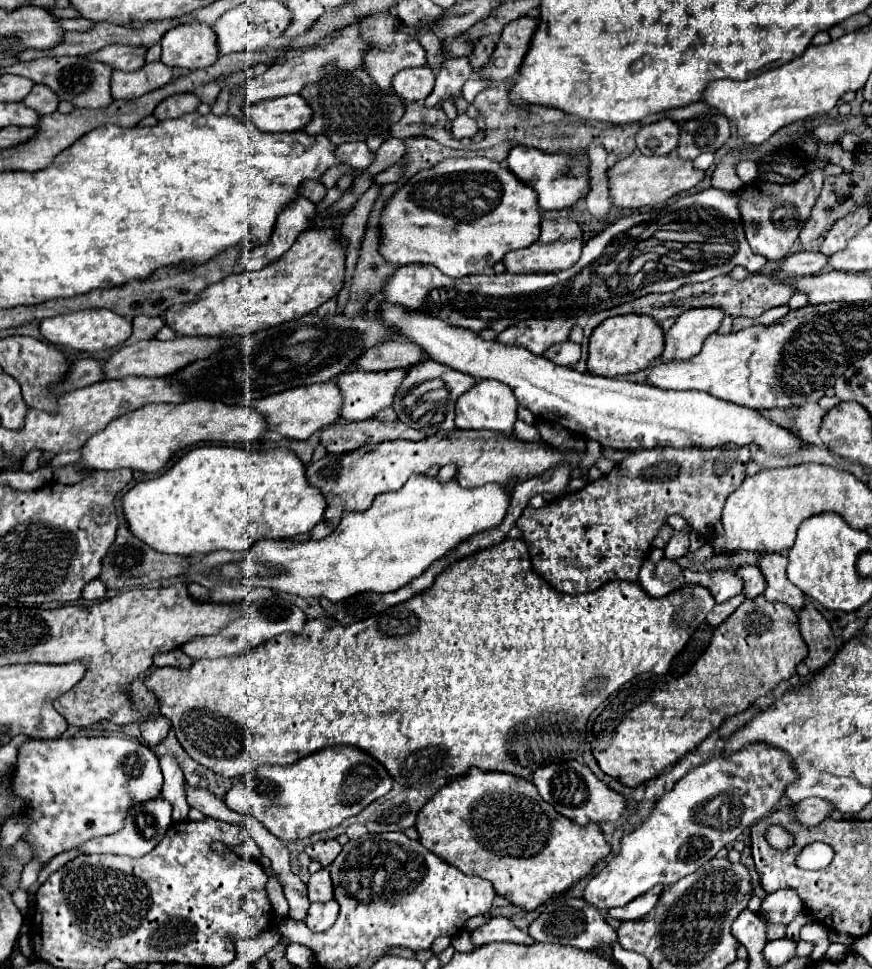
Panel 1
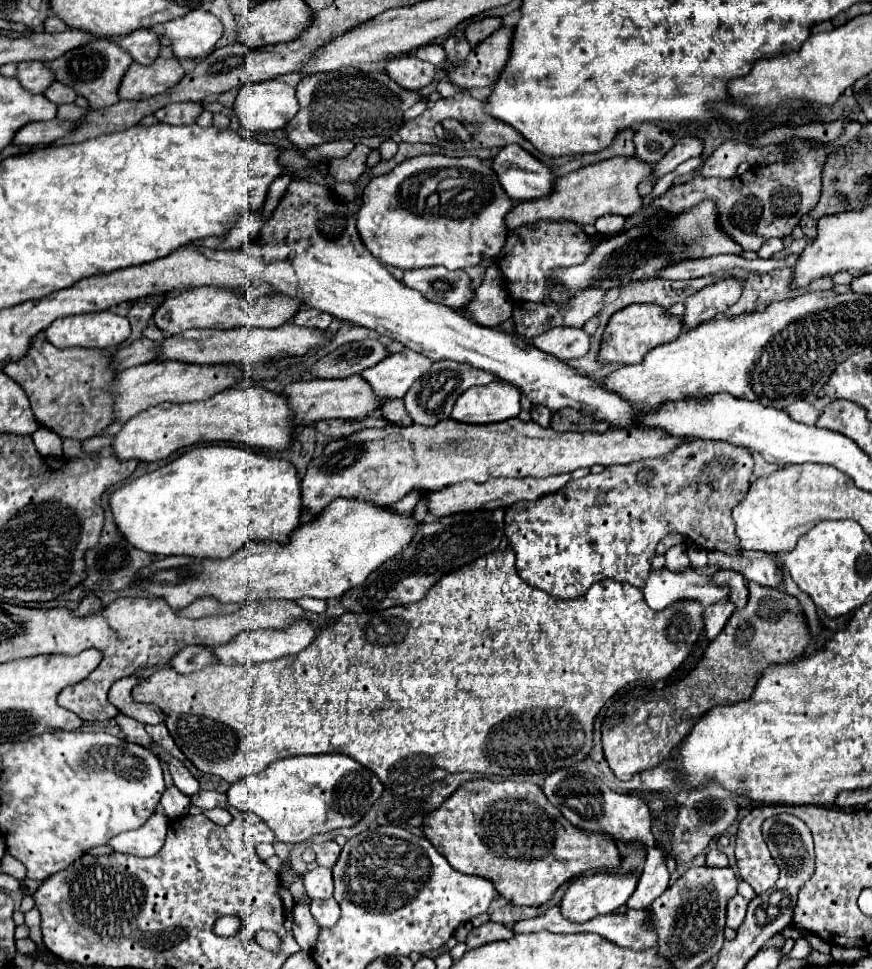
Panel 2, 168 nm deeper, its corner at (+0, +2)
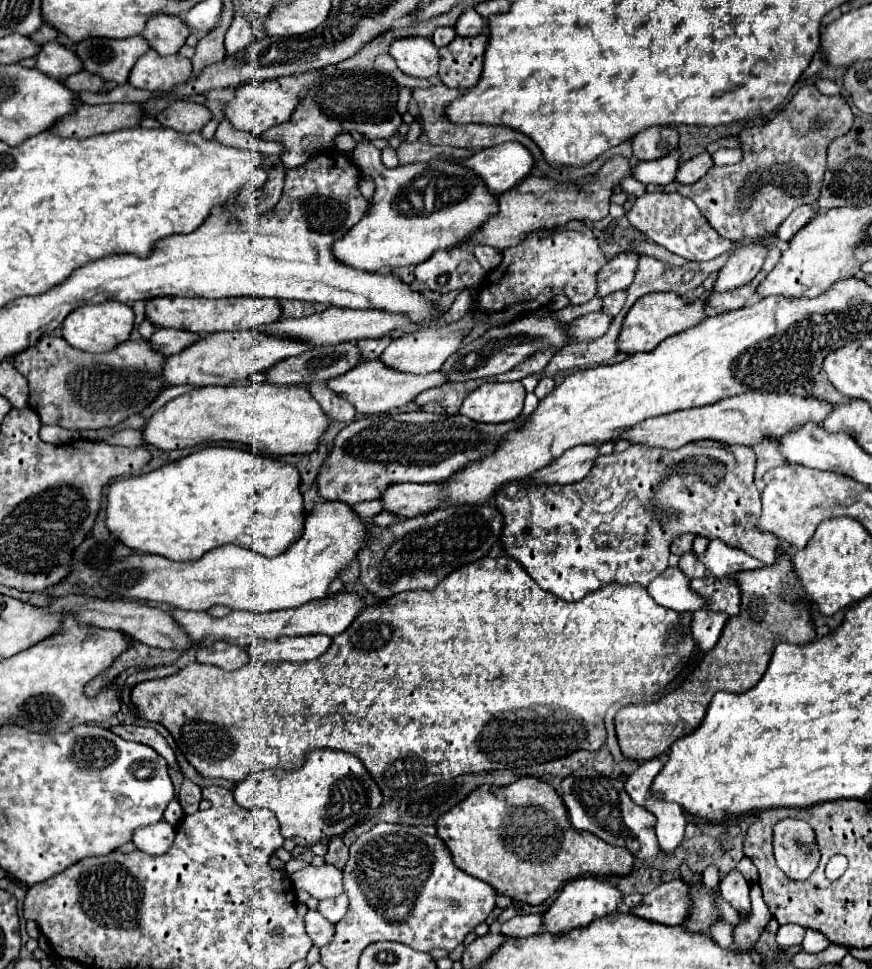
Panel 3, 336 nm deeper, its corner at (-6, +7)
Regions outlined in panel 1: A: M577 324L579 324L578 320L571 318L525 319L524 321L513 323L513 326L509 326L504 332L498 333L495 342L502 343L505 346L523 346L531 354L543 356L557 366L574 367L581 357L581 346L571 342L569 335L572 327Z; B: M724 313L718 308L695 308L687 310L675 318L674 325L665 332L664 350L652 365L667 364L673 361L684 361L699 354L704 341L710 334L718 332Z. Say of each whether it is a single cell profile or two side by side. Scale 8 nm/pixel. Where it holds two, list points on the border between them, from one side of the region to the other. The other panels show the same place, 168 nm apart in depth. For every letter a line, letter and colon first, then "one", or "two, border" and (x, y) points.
A: two, border (568, 340), (551, 345), (543, 355)
B: one

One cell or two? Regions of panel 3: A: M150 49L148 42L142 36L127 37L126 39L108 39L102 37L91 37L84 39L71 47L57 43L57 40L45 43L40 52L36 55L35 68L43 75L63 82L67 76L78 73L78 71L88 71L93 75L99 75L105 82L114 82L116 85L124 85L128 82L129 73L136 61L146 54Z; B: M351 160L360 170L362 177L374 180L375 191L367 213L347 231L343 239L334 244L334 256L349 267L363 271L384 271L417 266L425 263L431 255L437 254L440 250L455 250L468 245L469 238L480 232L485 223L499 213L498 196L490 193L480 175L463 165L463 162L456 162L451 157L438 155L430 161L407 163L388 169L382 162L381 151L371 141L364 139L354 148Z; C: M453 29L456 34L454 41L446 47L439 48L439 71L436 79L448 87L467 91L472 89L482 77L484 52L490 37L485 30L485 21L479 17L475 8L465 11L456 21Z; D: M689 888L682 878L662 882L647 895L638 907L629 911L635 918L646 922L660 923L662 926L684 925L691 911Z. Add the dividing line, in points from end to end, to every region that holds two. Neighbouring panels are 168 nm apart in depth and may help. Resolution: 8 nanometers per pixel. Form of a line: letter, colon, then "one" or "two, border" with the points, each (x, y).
A: two, border (71, 46), (78, 58), (83, 69)
B: one
C: two, border (484, 30), (472, 37), (456, 36)
D: one

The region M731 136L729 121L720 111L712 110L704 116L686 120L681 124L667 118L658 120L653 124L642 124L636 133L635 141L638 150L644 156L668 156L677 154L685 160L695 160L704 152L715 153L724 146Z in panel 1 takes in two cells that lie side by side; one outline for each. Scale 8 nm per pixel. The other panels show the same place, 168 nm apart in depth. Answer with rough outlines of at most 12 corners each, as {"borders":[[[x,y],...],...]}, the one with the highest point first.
{"borders":[[[715,110],[682,122],[675,154],[695,160],[731,136]],[[667,117],[642,124],[635,141],[644,156],[678,149],[680,124]]]}

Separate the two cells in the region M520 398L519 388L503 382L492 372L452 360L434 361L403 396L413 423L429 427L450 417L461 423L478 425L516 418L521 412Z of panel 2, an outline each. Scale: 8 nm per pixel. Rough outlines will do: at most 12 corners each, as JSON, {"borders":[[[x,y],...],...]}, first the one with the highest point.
{"borders":[[[452,360],[434,361],[403,400],[413,423],[450,418],[463,392],[498,379]],[[498,379],[463,392],[450,417],[492,424],[519,417],[519,388]]]}

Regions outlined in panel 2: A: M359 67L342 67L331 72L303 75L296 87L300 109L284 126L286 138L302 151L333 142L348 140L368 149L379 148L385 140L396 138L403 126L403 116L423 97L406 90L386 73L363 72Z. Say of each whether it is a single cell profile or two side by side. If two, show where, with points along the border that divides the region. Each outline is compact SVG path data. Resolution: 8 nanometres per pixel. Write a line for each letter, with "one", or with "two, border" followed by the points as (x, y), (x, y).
A: one

